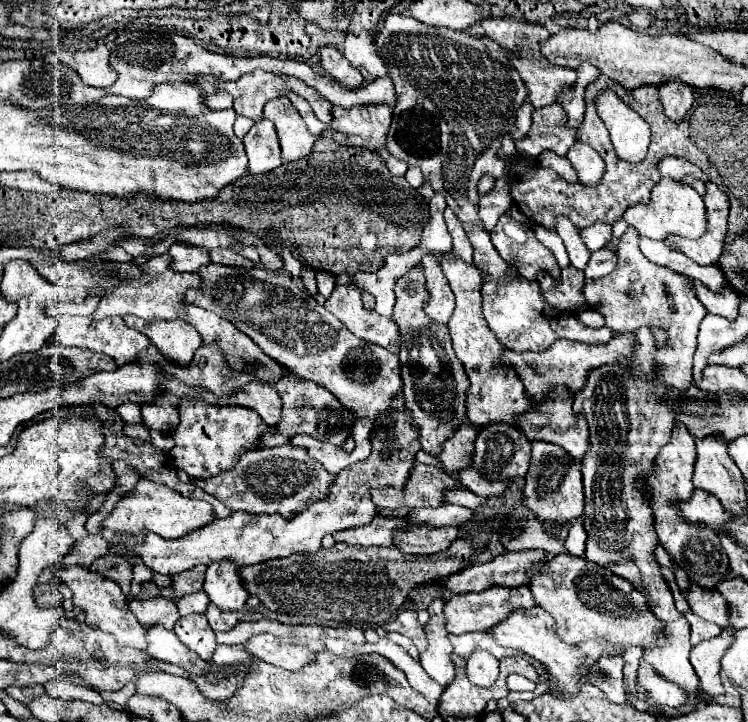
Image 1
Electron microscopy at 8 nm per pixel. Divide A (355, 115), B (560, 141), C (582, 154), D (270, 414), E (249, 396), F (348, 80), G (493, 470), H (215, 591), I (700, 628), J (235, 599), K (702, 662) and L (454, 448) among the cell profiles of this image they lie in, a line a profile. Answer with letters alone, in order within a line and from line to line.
A
B
C
D E
F
G
H J
I
K
L

